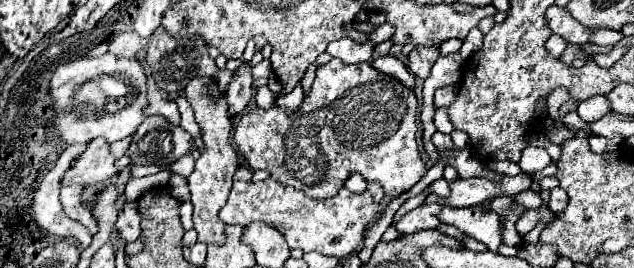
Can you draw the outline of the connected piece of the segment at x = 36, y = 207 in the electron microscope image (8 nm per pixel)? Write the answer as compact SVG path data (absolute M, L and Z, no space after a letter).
M83 145L67 147L57 159L55 167L45 173L43 181L39 183L33 195L33 203L29 207L29 219L47 233L53 233L59 237L75 237L83 247L87 247L91 243L89 229L69 219L59 203L59 183L61 183L63 171L67 169L67 165L71 165L71 161L75 161L75 157L79 157L81 151L83 151Z

